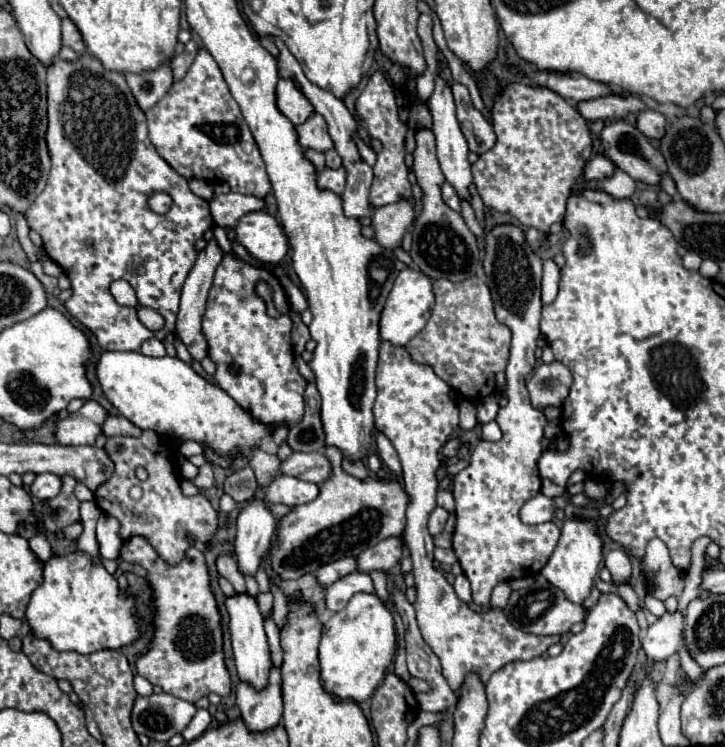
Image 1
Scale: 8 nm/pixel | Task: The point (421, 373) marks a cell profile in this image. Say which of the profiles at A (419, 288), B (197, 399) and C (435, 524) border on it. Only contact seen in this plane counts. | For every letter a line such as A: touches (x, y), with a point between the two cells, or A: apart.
A: touches (393, 343)
B: apart
C: touches (427, 521)

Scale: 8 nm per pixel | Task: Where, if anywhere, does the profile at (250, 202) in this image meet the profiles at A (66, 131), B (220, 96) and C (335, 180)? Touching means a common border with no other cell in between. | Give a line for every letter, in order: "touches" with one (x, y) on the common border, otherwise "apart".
A: touches (211, 213)
B: touches (246, 194)
C: apart

